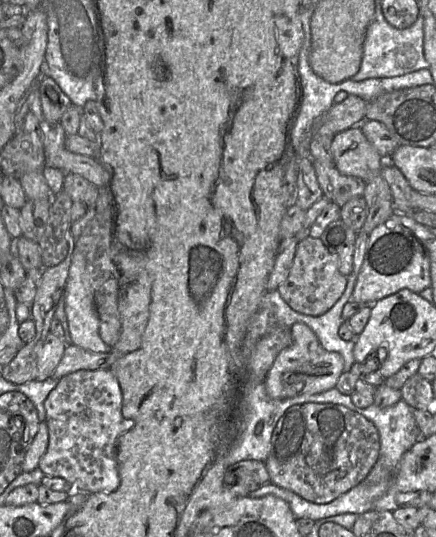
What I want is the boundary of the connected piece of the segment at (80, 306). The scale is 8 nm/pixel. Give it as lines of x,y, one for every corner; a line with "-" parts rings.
74,247
63,292
64,308
72,345
95,353
110,352
99,334
100,320
85,274
85,255

